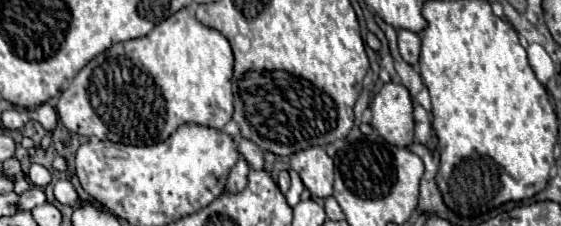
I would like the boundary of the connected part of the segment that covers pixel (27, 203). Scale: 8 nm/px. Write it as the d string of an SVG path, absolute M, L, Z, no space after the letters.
M30 188L20 196L20 210L32 210L36 206L42 206L46 202L46 194L42 188Z

